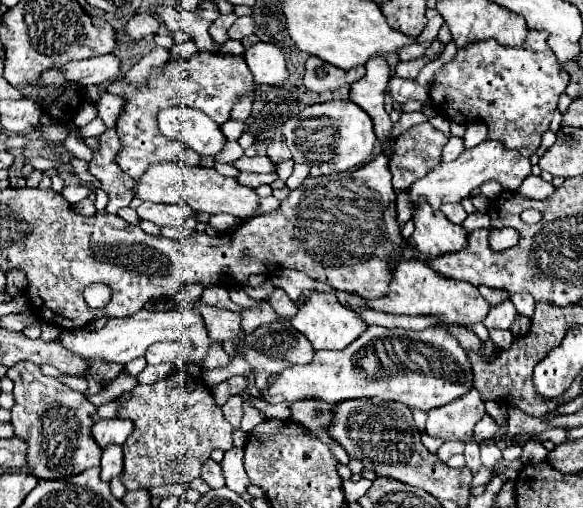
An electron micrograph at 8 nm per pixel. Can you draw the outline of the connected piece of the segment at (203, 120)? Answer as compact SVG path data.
M170 107L158 113L160 131L170 139L188 143L196 153L214 157L226 145L226 137L206 113L188 107Z

